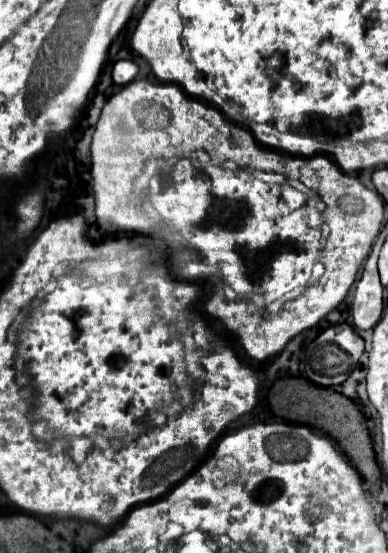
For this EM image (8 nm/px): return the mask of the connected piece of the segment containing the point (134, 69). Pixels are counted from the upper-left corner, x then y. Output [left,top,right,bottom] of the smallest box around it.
[113,59,139,85]

